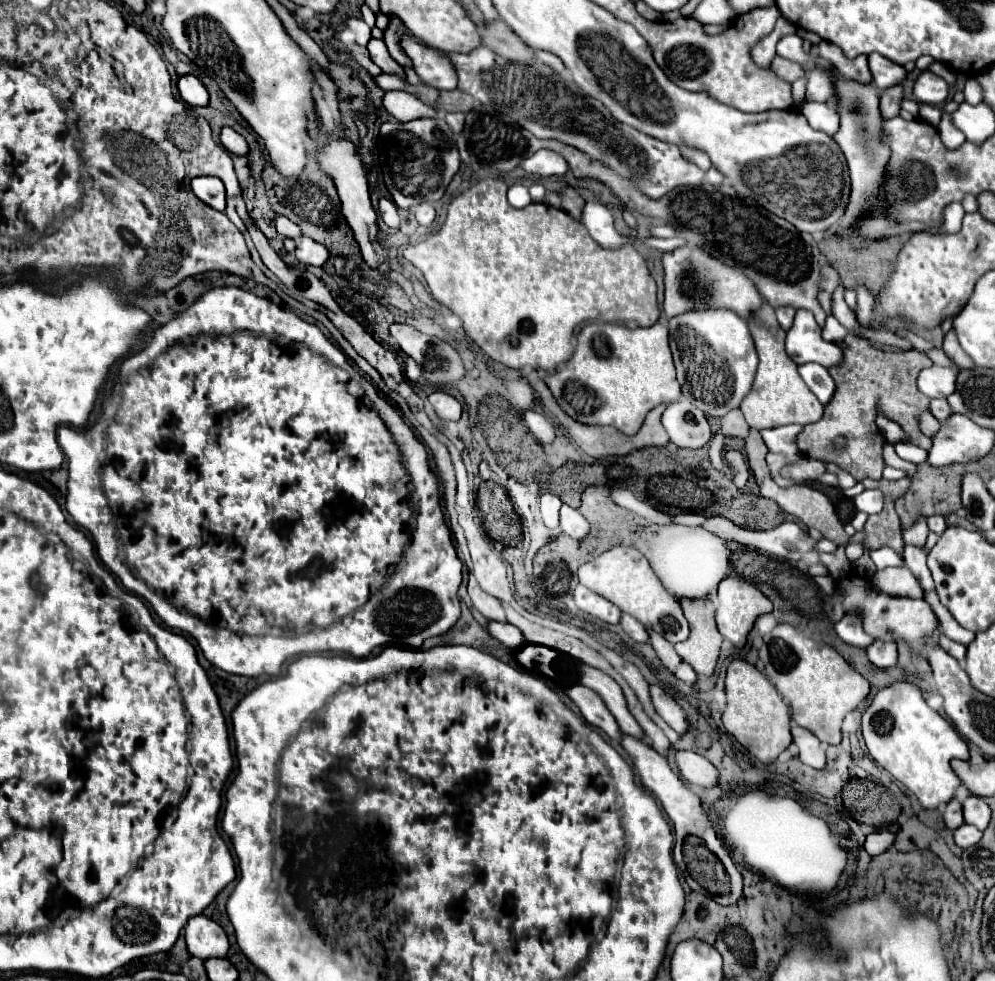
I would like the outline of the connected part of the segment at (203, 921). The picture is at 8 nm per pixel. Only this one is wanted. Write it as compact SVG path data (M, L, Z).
M205 916L189 918L185 926L185 942L189 952L201 960L227 958L229 940L225 930Z

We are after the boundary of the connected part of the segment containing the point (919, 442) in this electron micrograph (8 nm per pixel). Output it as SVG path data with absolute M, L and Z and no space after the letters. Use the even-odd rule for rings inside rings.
M847 336L843 348L843 360L837 366L829 368L829 374L833 374L833 380L837 382L837 390L831 398L831 402L825 406L825 414L819 422L807 424L801 430L801 436L797 436L797 448L807 458L825 460L841 466L847 470L855 480L863 478L881 478L881 472L885 468L883 462L883 446L887 444L885 436L877 428L877 414L881 414L893 422L897 422L905 434L907 440L915 446L921 446L929 450L931 438L923 436L917 428L917 414L929 410L929 398L925 398L917 390L917 374L923 368L933 366L933 362L917 350L909 352L889 352L889 350L877 350L867 340L857 336ZM837 436L843 436L847 440L847 446L843 450L833 450L833 440Z

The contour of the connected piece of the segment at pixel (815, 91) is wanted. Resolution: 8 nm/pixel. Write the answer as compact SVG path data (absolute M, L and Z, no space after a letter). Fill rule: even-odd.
M809 70L807 80L807 100L827 102L827 98L833 96L833 74L829 74L829 70Z

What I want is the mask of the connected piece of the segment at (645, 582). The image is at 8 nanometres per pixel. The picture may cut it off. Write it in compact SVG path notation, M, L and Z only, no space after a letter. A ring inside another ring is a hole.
M615 546L595 560L583 564L577 570L577 578L583 586L593 590L595 594L601 594L615 606L619 606L625 614L631 614L637 618L645 628L655 630L661 634L665 640L677 644L689 636L689 626L687 620L681 612L681 606L677 598L673 598L659 582L655 572L651 570L647 558L637 550L629 546Z

